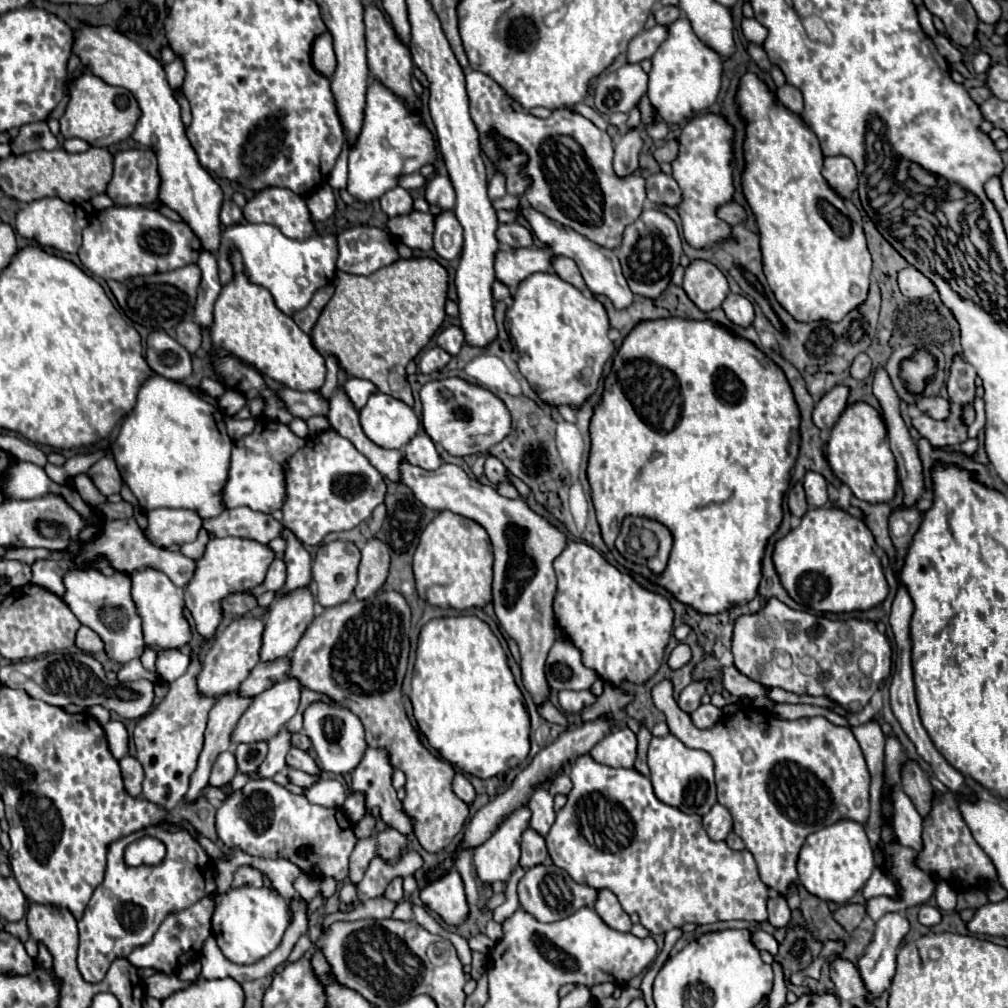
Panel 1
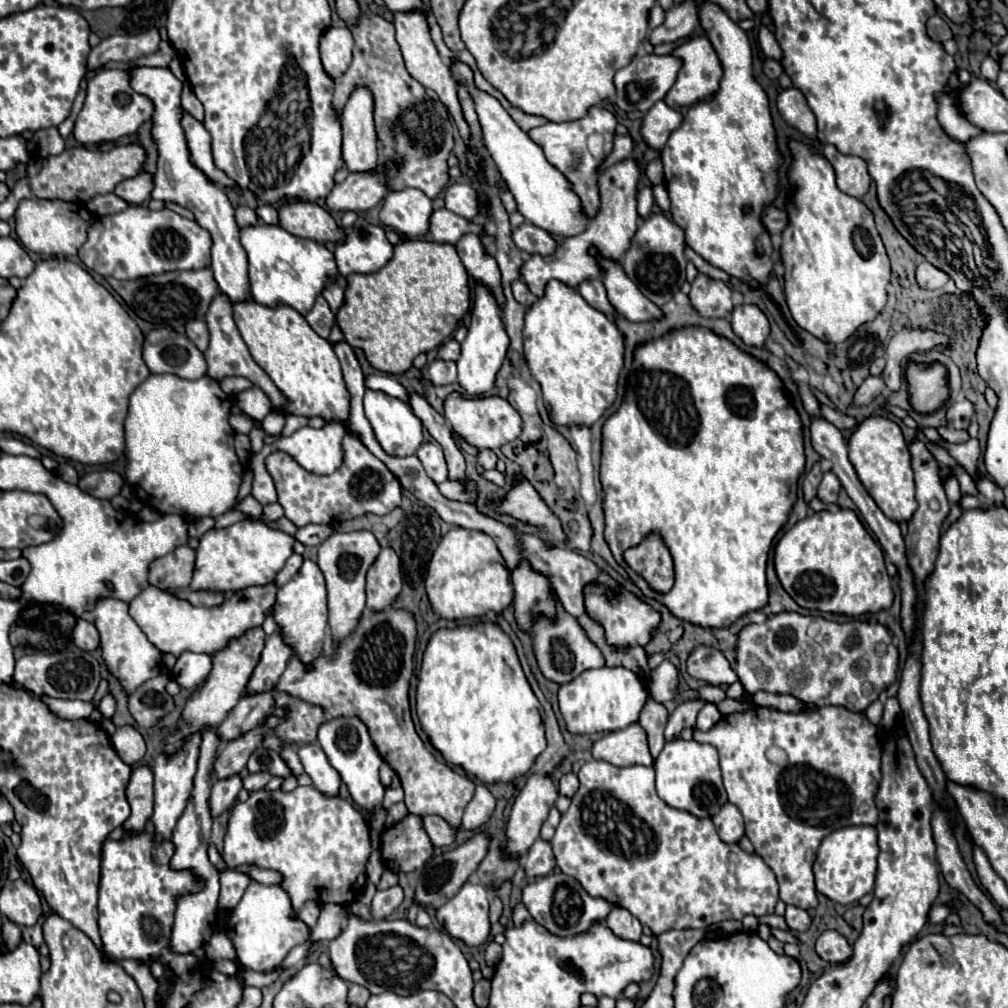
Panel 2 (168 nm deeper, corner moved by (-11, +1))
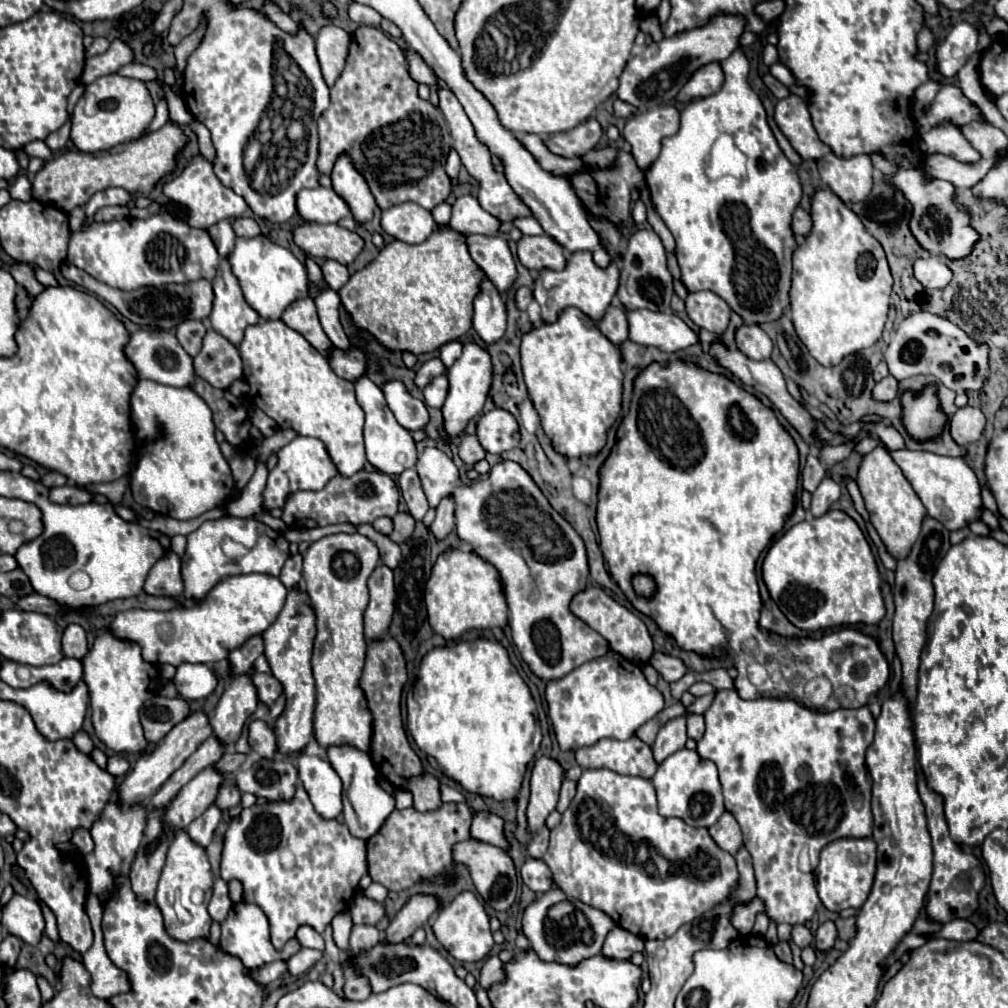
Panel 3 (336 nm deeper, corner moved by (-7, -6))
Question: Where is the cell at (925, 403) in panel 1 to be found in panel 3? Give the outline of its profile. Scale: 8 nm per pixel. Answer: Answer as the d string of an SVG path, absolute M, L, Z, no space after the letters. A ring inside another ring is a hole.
M963 406L951 418L951 436L957 444L971 444L979 440L985 428L985 416L973 406Z

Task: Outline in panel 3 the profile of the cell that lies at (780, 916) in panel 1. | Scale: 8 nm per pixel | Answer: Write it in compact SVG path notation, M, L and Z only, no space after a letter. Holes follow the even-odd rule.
M793 926L793 930L791 930L791 938L793 938L793 942L799 946L799 948L803 948L803 946L809 946L811 944L811 940L813 940L813 936L811 936L811 932L805 928L805 926Z

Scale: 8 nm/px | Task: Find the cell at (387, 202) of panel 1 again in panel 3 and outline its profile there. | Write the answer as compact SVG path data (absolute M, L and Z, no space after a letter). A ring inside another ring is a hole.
M415 202L395 204L381 214L381 228L389 236L407 244L425 242L433 234L435 226L431 212Z

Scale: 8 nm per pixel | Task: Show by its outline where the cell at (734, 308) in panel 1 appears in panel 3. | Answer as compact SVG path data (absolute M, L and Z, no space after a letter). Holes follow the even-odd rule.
M741 324L735 330L737 348L751 360L767 360L771 356L771 338L757 324Z

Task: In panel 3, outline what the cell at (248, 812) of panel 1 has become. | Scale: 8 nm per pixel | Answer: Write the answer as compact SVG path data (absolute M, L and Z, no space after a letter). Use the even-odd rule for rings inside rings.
M301 782L295 786L295 794L289 800L277 800L261 806L243 808L239 816L235 816L225 832L225 846L221 856L221 878L223 880L241 880L245 890L245 900L255 902L263 908L271 924L271 940L277 950L295 938L295 932L303 924L311 924L319 934L331 924L331 920L349 910L353 902L359 880L367 874L367 842L351 836L349 828L337 820L321 818L303 788Z

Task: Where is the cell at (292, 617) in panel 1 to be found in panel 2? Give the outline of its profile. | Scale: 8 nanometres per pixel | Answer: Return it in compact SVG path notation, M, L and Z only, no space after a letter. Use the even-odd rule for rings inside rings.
M279 631L273 633L271 637L267 637L261 659L259 659L257 667L253 669L253 675L247 683L247 693L257 695L261 691L273 691L291 653L293 651L283 643Z

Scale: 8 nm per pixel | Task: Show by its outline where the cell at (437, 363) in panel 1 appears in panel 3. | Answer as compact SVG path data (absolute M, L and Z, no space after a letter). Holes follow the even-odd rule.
M437 376L433 378L433 382L429 382L429 386L423 388L423 396L425 396L425 404L433 406L433 408L441 408L445 398L447 398L447 376Z

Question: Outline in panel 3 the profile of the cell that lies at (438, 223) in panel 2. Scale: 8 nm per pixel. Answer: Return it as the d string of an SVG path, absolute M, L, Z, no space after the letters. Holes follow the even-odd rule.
M465 234L465 244L469 248L471 258L487 274L487 278L497 286L497 290L501 294L507 292L517 276L507 240L503 236Z

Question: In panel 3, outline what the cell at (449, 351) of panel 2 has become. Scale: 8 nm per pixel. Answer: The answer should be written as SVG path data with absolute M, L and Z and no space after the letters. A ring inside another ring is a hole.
M431 358L431 360L427 360L427 362L417 370L415 384L417 384L419 388L425 388L425 386L431 382L431 378L441 376L441 374L445 374L445 372L447 372L447 368L445 368L443 360L441 360L441 358Z

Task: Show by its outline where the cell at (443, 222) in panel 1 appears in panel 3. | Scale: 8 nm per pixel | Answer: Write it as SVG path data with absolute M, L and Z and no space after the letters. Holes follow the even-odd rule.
M483 278L479 288L481 290L475 298L473 328L485 344L493 344L505 334L507 310L505 310L505 302L503 302L499 290L495 288L495 284L489 278Z

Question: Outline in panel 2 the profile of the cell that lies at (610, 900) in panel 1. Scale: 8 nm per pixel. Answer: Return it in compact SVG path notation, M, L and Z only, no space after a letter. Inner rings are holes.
M613 907L613 911L609 913L609 917L605 919L605 925L621 939L629 939L629 941L639 941L643 929L641 923L623 907Z

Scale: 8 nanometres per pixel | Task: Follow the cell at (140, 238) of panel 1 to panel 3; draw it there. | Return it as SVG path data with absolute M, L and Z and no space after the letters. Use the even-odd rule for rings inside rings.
M161 212L143 220L125 218L93 222L89 228L73 232L67 262L113 288L135 290L141 286L163 286L169 282L185 284L199 278L211 282L219 266L219 254L205 230L191 228L169 212Z

